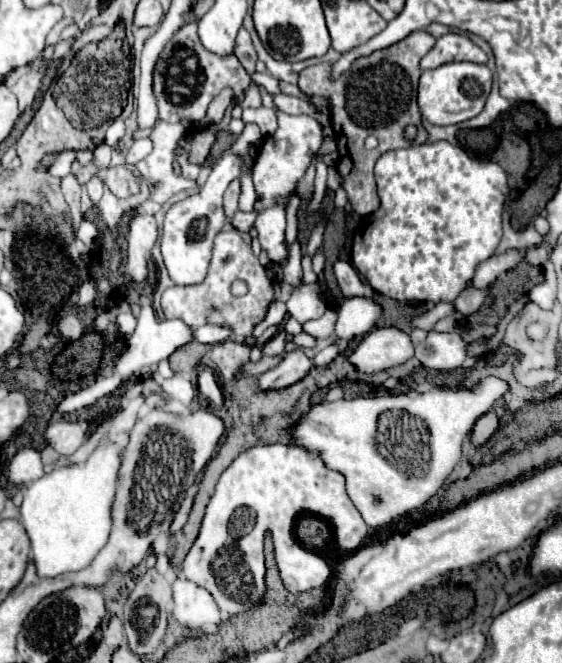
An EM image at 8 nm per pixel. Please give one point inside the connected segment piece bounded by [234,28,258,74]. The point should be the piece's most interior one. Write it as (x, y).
(244, 51)

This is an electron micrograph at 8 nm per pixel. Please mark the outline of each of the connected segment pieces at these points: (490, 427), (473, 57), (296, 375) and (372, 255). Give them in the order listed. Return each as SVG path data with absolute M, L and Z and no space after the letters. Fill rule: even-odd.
M494 412L484 414L484 416L476 422L476 426L474 426L474 430L472 430L472 440L474 440L474 444L476 444L476 446L484 444L484 442L496 432L496 428L498 428L498 416L496 416Z
M444 34L436 40L436 46L422 58L420 68L438 68L448 62L476 62L476 64L486 64L488 56L468 38L462 34Z
M296 350L287 353L277 366L261 374L258 378L258 388L260 390L284 390L302 378L308 376L312 370L312 360Z
M426 142L422 146L410 146L404 150L392 150L382 154L382 158L378 158L376 162L376 182L378 182L378 196L380 196L380 208L366 216L362 220L362 226L358 228L356 236L354 236L354 246L352 246L352 264L354 268L364 276L364 280L380 294L398 300L398 302L452 302L472 280L476 268L488 260L500 238L502 238L502 208L504 208L504 200L508 196L508 184L506 184L506 172L490 160L474 160L470 158L458 144L451 144L449 142Z

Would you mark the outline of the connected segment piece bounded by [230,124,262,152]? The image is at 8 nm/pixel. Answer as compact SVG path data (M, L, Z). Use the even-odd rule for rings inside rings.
M246 124L244 132L238 136L238 140L232 144L230 150L246 150L248 152L248 144L254 144L262 138L260 134L260 128L256 124Z

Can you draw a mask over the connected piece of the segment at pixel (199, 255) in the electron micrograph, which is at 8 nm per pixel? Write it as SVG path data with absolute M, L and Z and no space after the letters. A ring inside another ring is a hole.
M228 150L214 164L212 174L210 174L208 182L204 184L204 188L198 194L174 204L166 212L160 246L162 246L162 256L164 256L164 264L168 268L168 274L178 286L200 284L206 278L210 252L212 252L212 240L222 230L224 218L226 218L224 210L222 210L222 194L228 188L228 184L242 174L242 168L244 168L244 158L240 154L234 154Z

